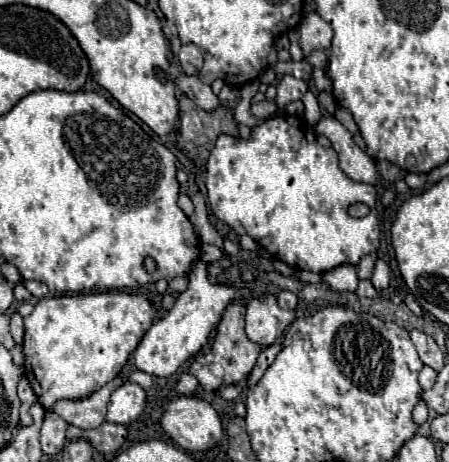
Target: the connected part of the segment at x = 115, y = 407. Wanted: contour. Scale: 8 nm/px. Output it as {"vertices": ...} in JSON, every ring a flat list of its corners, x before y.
{"vertices":[[124,383,118,387,108,403,106,421,128,425,140,417,146,407,146,393,138,383]]}

